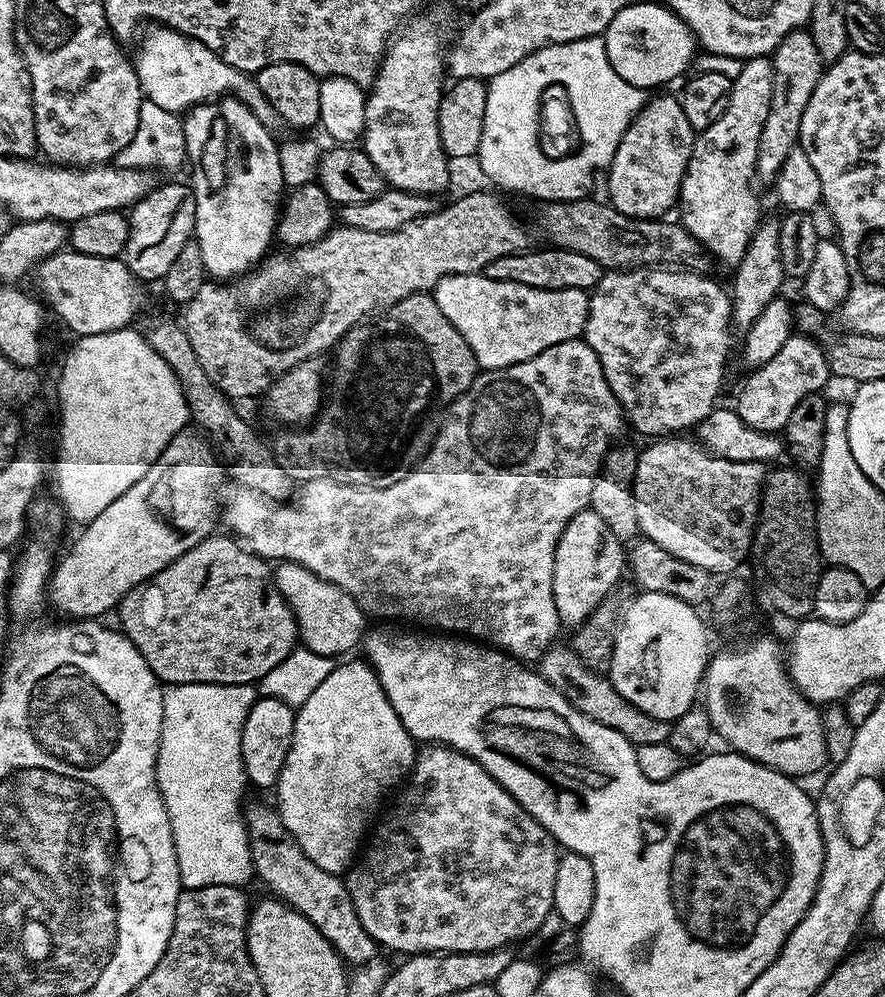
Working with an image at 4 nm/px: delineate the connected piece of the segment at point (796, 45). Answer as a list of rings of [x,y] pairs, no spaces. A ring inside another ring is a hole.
[[[807,30],[792,32],[771,53],[772,61],[772,93],[770,94],[770,114],[766,114],[766,126],[762,126],[760,149],[756,159],[756,174],[762,181],[775,181],[785,171],[788,155],[797,147],[802,126],[802,110],[806,110],[806,102],[810,102],[810,94],[814,94],[814,86],[818,86],[820,73],[824,71],[825,61],[820,59],[818,46],[814,46],[814,38]]]

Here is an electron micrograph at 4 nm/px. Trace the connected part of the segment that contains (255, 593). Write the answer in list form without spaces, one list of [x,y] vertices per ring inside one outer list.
[[[213,534],[198,542],[198,546],[174,558],[170,566],[127,592],[119,602],[119,627],[138,654],[146,658],[161,685],[255,685],[297,647],[296,615],[284,601],[284,595],[276,589],[273,569],[231,535],[220,535]]]

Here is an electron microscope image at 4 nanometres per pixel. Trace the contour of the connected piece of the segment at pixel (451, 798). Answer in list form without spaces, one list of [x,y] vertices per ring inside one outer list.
[[[429,743],[417,751],[416,764],[399,792],[400,797],[397,798],[396,805],[388,813],[387,811],[383,813],[384,821],[380,825],[377,823],[371,829],[366,847],[346,872],[348,893],[354,902],[358,922],[362,922],[366,934],[370,934],[370,938],[376,941],[381,949],[393,948],[396,952],[404,952],[400,954],[421,952],[474,954],[515,945],[515,940],[524,940],[527,936],[535,937],[546,919],[546,914],[554,910],[554,877],[562,855],[558,842],[545,830],[544,825],[539,824],[536,817],[529,814],[477,760],[458,750],[448,748],[445,744]]]

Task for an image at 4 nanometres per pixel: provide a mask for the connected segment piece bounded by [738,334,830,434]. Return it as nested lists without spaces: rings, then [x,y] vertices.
[[[800,334],[789,336],[788,342],[783,350],[778,354],[774,354],[774,358],[770,358],[770,362],[766,362],[763,366],[755,369],[755,371],[751,373],[752,377],[745,382],[744,389],[740,392],[740,405],[738,405],[740,417],[742,418],[742,422],[746,422],[746,426],[750,426],[759,432],[769,434],[779,433],[781,430],[784,430],[787,423],[790,422],[794,410],[808,400],[807,396],[810,395],[811,392],[818,391],[827,380],[830,380],[825,353],[823,351],[819,352],[808,340],[811,339],[805,338]]]

